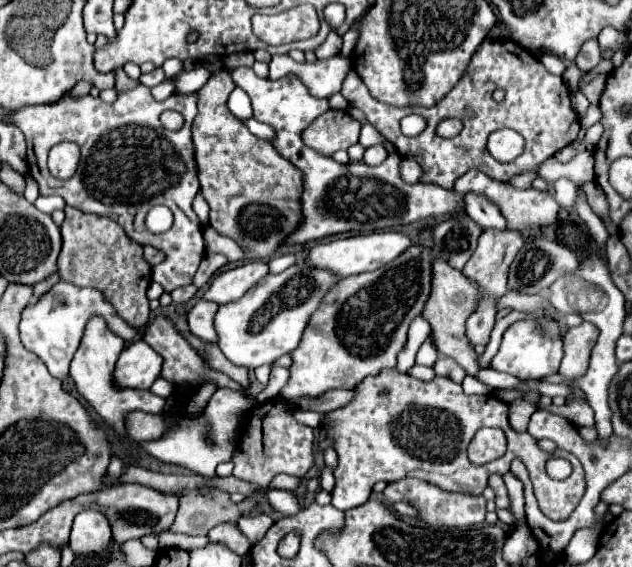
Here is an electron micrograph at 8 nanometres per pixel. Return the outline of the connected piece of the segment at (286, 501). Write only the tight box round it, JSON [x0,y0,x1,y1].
[267,490,301,516]

